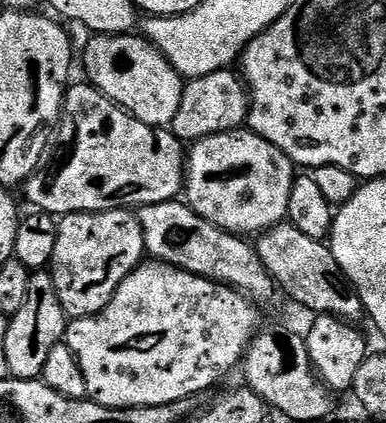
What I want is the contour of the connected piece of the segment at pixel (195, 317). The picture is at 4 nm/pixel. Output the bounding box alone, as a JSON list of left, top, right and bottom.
[66,262,261,407]

